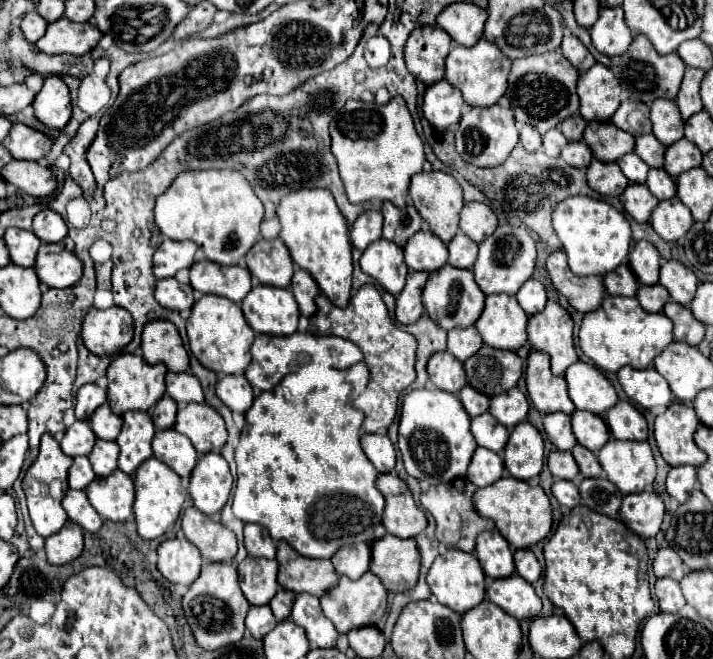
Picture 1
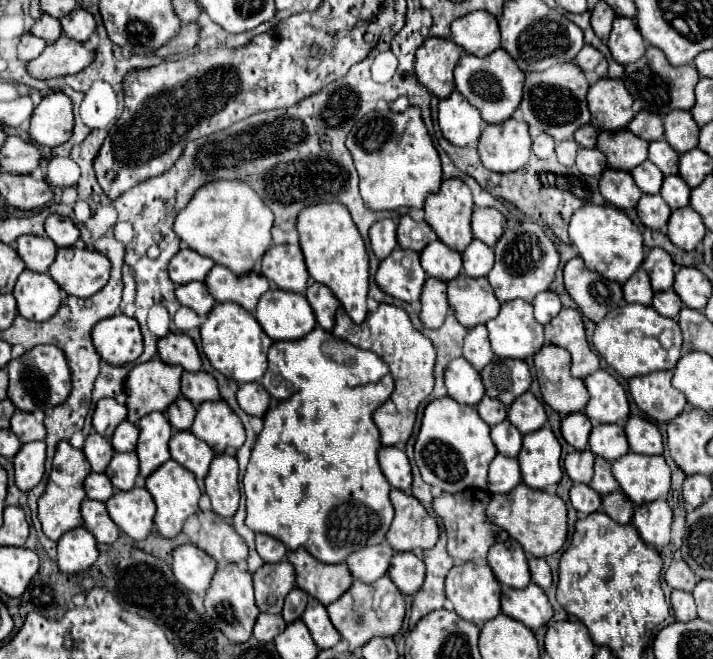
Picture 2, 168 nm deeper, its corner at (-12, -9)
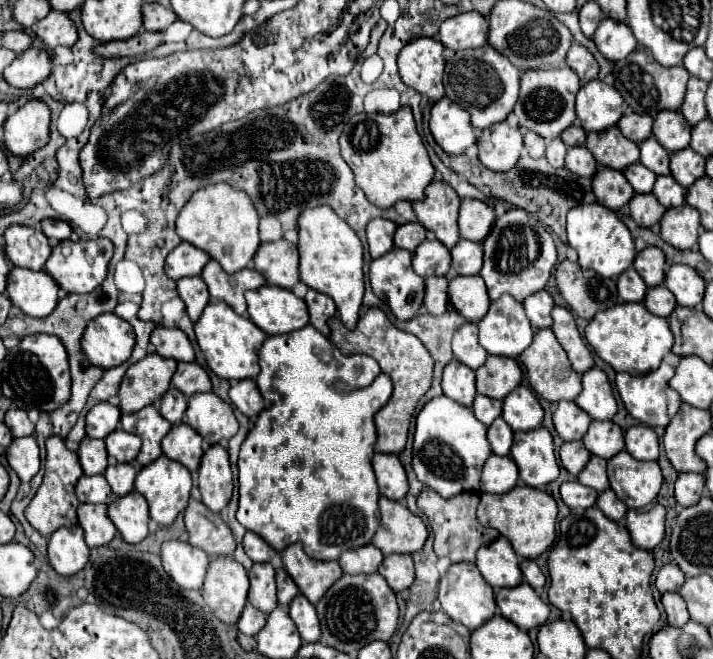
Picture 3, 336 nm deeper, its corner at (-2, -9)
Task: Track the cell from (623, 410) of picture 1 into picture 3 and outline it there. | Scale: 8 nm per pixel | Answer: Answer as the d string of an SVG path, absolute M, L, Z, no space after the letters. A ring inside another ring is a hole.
M636 424L626 430L626 452L636 460L658 460L660 446L658 436L650 426Z

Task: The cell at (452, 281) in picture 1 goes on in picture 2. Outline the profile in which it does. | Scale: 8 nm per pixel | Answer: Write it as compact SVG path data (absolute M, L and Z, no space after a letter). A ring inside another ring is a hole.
M464 272L448 282L448 304L456 320L468 330L496 318L500 310L488 280L470 278Z

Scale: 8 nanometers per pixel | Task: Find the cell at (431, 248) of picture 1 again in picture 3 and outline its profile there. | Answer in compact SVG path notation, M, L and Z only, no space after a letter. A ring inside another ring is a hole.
M424 240L412 258L418 276L446 276L450 270L450 250L440 240Z

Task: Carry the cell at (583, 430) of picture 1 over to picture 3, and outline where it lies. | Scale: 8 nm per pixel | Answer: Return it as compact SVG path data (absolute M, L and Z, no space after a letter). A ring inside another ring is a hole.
M592 420L582 442L594 456L602 456L606 460L624 450L622 428L610 420L608 422L598 422L598 420L594 422Z

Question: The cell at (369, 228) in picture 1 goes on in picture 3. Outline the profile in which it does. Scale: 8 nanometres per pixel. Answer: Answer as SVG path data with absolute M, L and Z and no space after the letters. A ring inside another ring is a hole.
M374 218L370 220L368 228L366 228L366 236L368 236L368 250L372 258L380 258L382 254L390 252L394 248L392 236L396 232L396 224L386 220L386 218Z

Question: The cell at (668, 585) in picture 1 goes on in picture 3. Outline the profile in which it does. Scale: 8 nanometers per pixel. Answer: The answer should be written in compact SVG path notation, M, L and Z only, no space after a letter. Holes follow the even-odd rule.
M678 592L662 594L662 606L664 606L666 614L668 614L668 624L670 626L680 628L680 626L684 626L690 620L688 610L686 610L686 602L684 602L684 598Z

